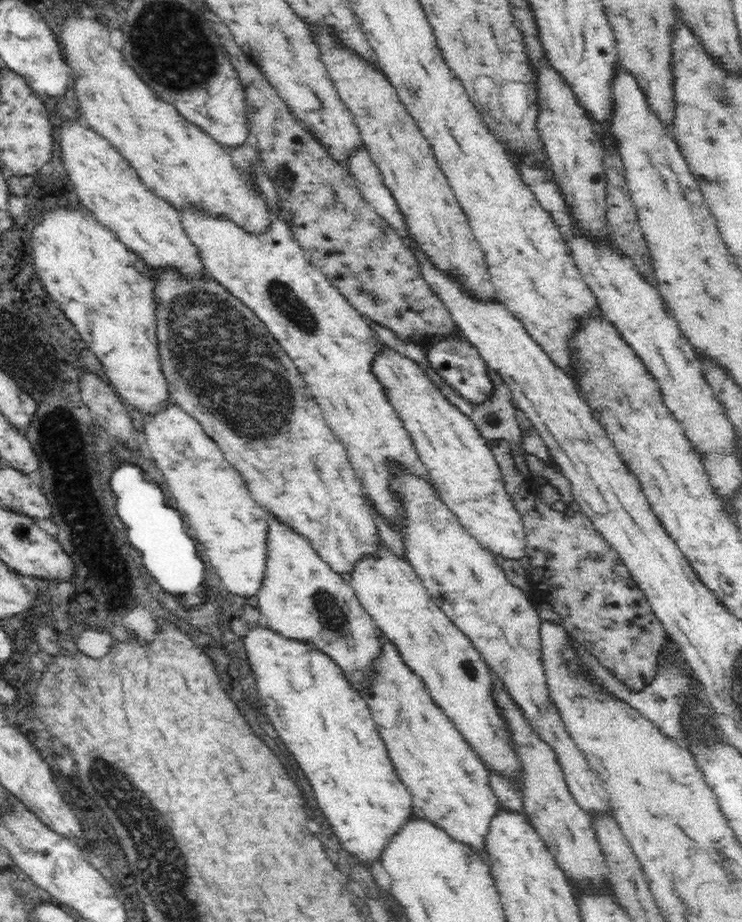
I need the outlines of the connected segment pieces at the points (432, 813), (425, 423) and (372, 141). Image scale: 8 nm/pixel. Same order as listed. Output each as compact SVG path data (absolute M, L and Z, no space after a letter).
M385 634L378 638L380 652L374 662L368 666L368 678L362 680L360 692L362 698L370 706L370 714L376 722L377 731L385 742L389 759L394 765L399 780L412 794L414 808L420 808L428 820L434 820L438 826L446 828L456 840L468 842L482 850L484 836L488 830L488 822L498 812L498 800L494 792L488 788L488 770L478 758L478 753L466 740L466 737L456 728L454 721L446 716L429 693L429 688L423 678L405 663L397 644L394 644Z
M381 340L376 342L370 371L382 385L384 395L412 439L412 446L426 469L426 476L462 526L495 555L505 559L525 556L526 537L522 517L504 489L502 471L493 447L478 431L476 423L444 394L426 367Z
M324 24L308 26L340 98L354 116L361 142L370 149L372 160L376 161L386 186L397 198L407 218L413 239L430 255L438 268L458 276L476 295L494 296L494 284L490 282L484 252L470 232L468 218L462 212L444 172L440 170L428 140L396 96L394 86L382 70L370 68L370 60L352 48L346 48L330 28Z

